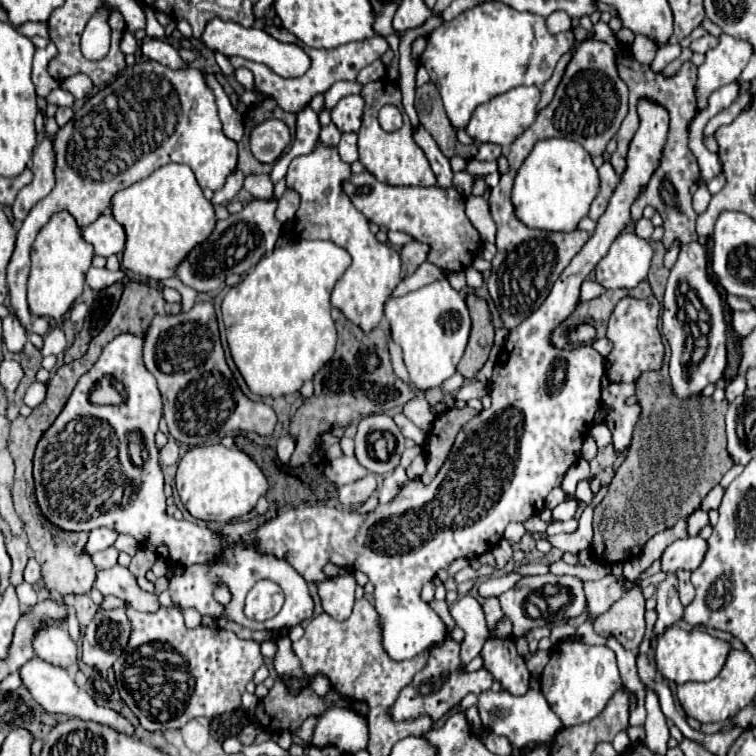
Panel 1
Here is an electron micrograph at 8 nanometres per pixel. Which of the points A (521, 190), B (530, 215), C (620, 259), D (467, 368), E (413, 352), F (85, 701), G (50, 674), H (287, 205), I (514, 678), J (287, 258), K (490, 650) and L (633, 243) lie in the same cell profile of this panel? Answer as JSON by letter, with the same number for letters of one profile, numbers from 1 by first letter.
{"A":1,"B":1,"C":2,"D":3,"E":4,"F":5,"G":5,"H":6,"I":7,"J":8,"K":7,"L":2}

